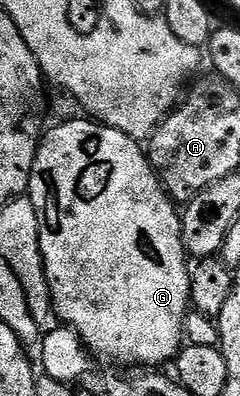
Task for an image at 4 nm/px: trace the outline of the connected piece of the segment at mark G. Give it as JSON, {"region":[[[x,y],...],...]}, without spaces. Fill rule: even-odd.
{"region":[[[96,119],[85,120],[89,121],[65,121],[62,123],[62,125],[55,126],[53,130],[50,128],[48,132],[42,136],[41,146],[37,148],[37,158],[33,164],[33,174],[29,180],[29,188],[27,190],[28,196],[33,198],[33,200],[37,203],[43,203],[43,201],[45,201],[45,207],[43,203],[43,208],[40,210],[40,219],[43,222],[43,228],[41,230],[41,251],[43,263],[45,264],[46,269],[46,279],[50,283],[50,293],[53,296],[55,312],[60,320],[64,322],[66,326],[68,326],[68,328],[76,329],[82,342],[84,342],[84,344],[88,346],[88,348],[92,350],[94,354],[97,352],[99,356],[106,357],[106,359],[109,361],[118,361],[118,363],[121,365],[141,365],[137,367],[161,367],[161,364],[163,364],[164,361],[172,362],[174,358],[176,358],[177,354],[181,352],[183,342],[185,341],[185,319],[191,312],[191,285],[193,283],[193,279],[191,276],[191,261],[187,256],[187,250],[185,247],[185,238],[181,236],[181,213],[179,212],[178,206],[175,204],[173,198],[170,197],[169,194],[165,192],[165,189],[161,186],[161,180],[157,178],[157,172],[154,171],[152,163],[149,162],[146,150],[142,148],[142,146],[141,149],[139,146],[137,146],[140,145],[138,138],[129,137],[123,131],[112,129],[110,125],[102,125],[101,122]]]}

